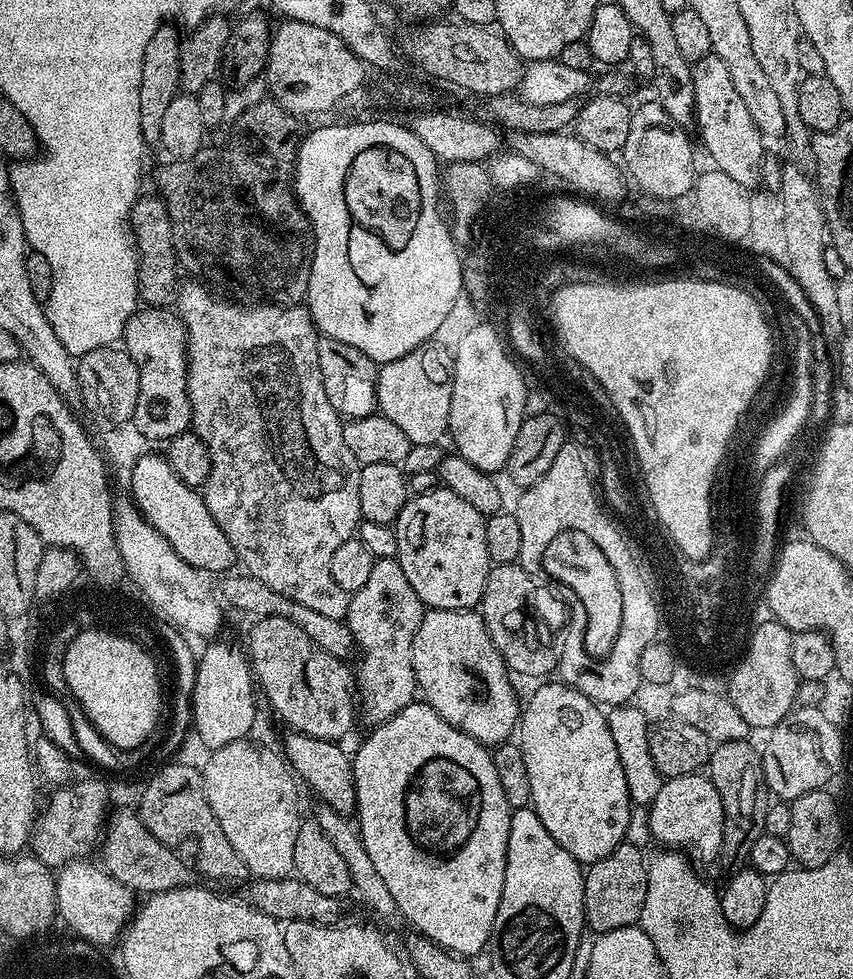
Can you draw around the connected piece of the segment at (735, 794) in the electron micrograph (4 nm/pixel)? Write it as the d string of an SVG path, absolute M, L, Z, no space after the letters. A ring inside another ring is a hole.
M735 740L716 744L711 749L706 765L706 775L714 782L724 807L724 837L720 847L718 865L724 874L741 872L748 864L750 846L764 835L765 801L760 801L760 791L765 791L764 761L761 753L751 748L748 740Z

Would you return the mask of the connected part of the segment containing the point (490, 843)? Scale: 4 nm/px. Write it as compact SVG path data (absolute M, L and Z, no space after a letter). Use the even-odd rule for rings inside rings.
M427 702L407 704L401 712L394 714L394 718L384 724L375 725L371 731L372 733L361 742L360 749L352 756L352 777L356 791L354 820L358 825L362 846L366 854L370 854L370 862L374 862L374 870L378 870L382 882L386 882L386 890L390 890L390 895L394 897L401 917L405 921L408 919L419 935L433 940L438 947L458 956L473 958L472 956L488 948L488 939L492 937L494 926L494 914L498 914L498 902L502 902L502 886L506 878L506 846L510 834L510 818L513 814L513 809L509 808L506 802L506 794L502 794L491 751L474 738L470 738L470 734L450 726L450 722L443 720Z

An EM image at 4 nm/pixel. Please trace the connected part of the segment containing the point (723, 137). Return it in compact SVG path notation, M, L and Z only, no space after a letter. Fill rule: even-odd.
M711 54L702 57L692 64L692 78L696 103L694 128L695 131L700 131L703 151L711 158L715 171L730 174L730 178L734 178L734 182L738 182L743 188L755 189L762 180L766 140L761 136L758 126L754 126L754 118L750 118L746 111L746 105L742 103L742 97L734 87L722 58Z

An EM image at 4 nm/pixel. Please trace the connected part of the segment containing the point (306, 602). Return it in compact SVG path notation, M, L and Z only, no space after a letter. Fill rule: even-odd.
M181 283L179 285L175 307L178 309L181 322L184 323L184 332L188 336L188 397L190 398L190 410L192 411L191 431L196 432L198 438L202 438L202 442L206 442L206 450L210 450L210 474L208 475L208 481L206 481L202 489L206 510L210 510L214 522L218 522L222 534L226 534L226 538L230 538L230 546L234 546L239 563L241 565L244 563L248 567L245 568L247 575L253 576L258 582L266 582L266 586L270 586L270 590L278 590L278 594L282 594L302 606L306 606L309 610L314 610L318 614L326 615L329 618L344 620L348 615L348 607L352 598L346 590L342 590L342 586L338 586L338 582L334 582L334 577L330 574L330 561L334 558L334 550L338 550L338 546L342 546L342 542L353 539L357 535L358 525L362 519L359 508L359 476L362 465L354 458L354 454L350 454L350 446L346 446L346 438L344 437L345 421L336 413L334 406L330 406L330 398L326 398L326 386L322 386L322 370L318 370L318 342L320 341L320 336L317 333L316 324L312 320L312 315L308 313L307 307L304 306L285 306L267 302L235 304L234 301L227 300L224 296L215 296L212 293L215 291L207 283L192 283L196 284Z

